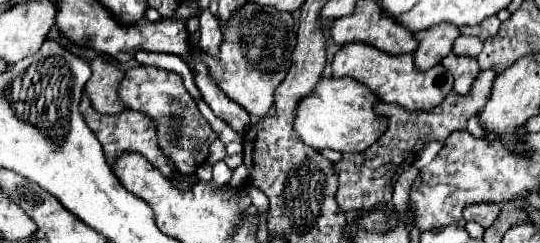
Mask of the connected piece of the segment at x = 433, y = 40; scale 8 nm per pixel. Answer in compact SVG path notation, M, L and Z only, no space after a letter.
M441 23L415 33L415 39L419 43L417 51L413 53L417 71L427 71L437 63L441 63L441 59L451 53L451 45L457 37L459 37L459 29L449 23Z

